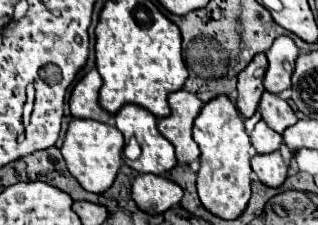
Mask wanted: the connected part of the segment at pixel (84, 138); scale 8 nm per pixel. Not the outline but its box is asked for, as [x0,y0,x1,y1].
[61,119,123,193]

